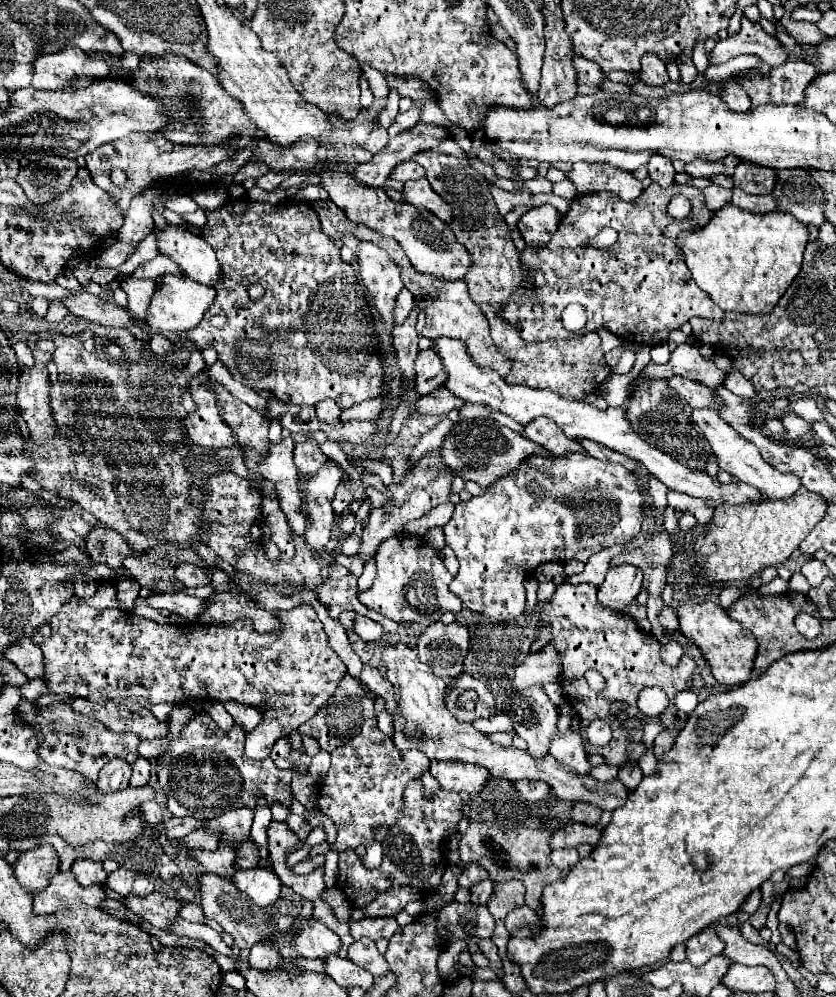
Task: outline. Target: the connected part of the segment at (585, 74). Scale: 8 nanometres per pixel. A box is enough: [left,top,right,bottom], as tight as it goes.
[574,56,606,94]

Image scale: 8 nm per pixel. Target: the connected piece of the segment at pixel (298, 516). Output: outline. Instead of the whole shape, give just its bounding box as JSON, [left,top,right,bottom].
[258,436,306,538]

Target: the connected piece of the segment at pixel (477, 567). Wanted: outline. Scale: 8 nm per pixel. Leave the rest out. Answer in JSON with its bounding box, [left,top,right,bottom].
[444,452,644,622]

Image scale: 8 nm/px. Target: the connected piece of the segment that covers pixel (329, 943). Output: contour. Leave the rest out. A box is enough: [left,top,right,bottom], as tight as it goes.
[296,920,340,958]

